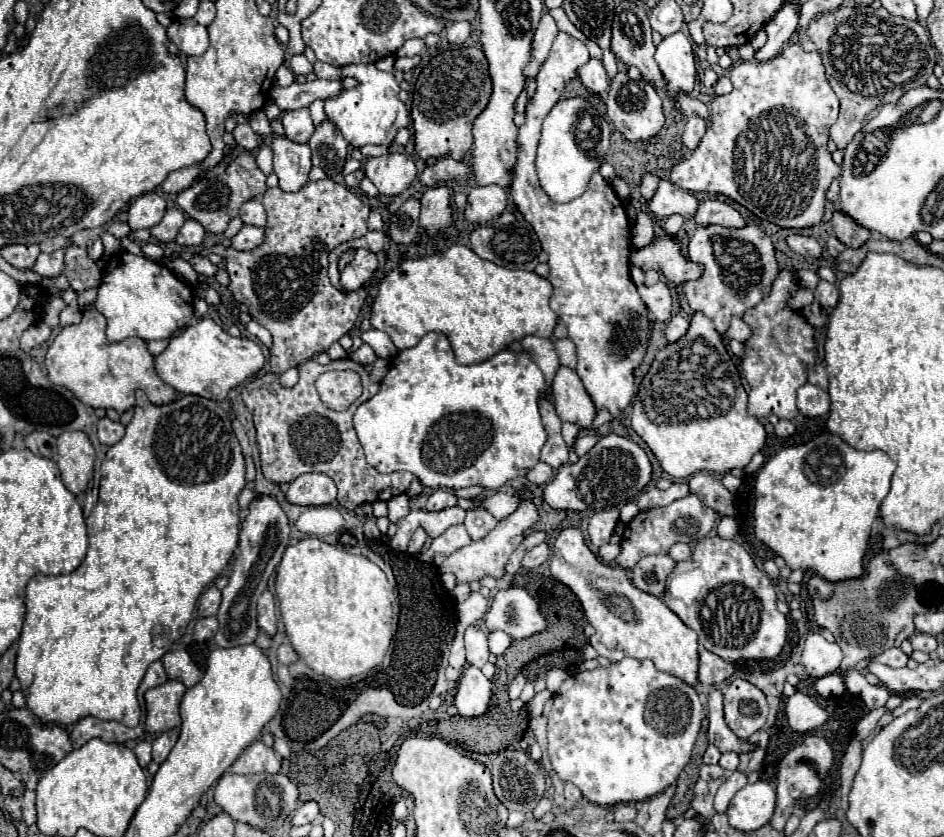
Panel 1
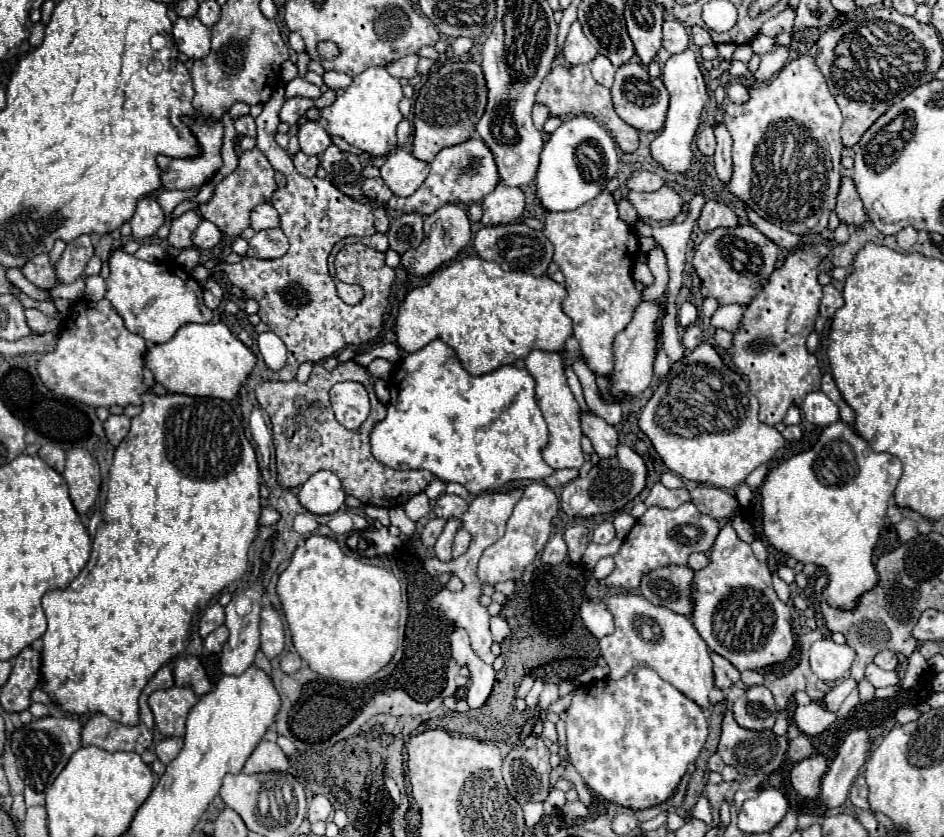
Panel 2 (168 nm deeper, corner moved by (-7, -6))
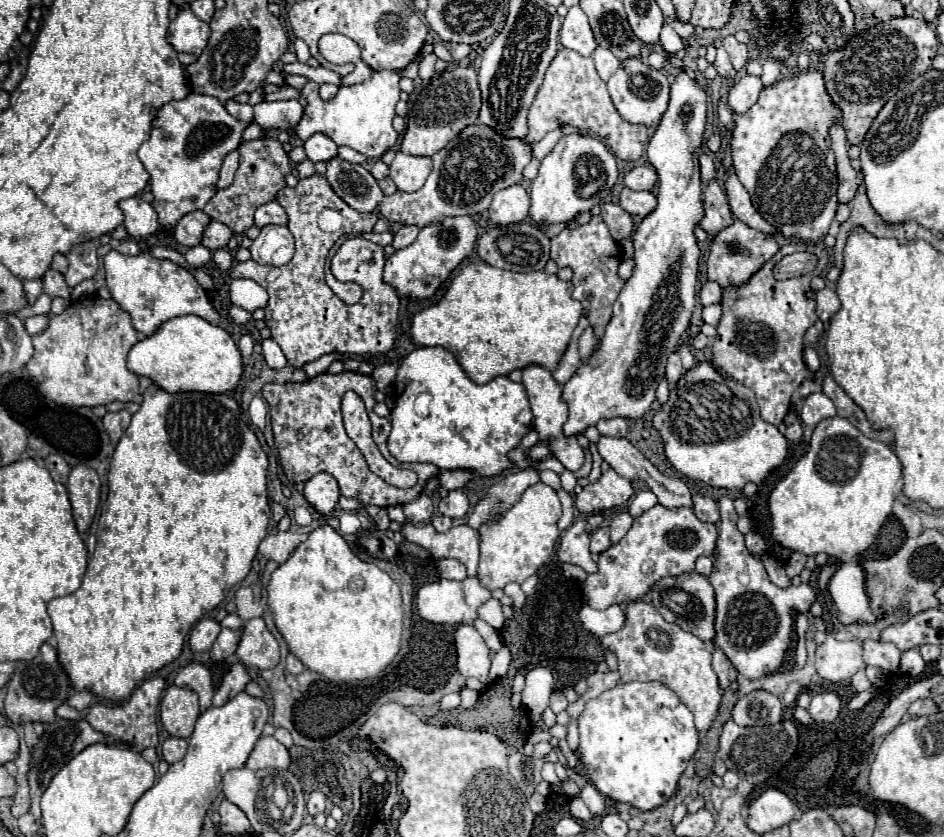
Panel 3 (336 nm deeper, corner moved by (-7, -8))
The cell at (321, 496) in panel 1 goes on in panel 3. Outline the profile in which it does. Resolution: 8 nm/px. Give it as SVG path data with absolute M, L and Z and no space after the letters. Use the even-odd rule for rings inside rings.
M320 472L306 482L304 496L320 514L330 514L340 498L338 482L328 472Z

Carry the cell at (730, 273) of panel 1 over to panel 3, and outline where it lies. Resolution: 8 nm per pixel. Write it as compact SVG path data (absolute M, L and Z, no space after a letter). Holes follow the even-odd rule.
M734 220L712 242L710 258L708 258L708 280L718 282L722 288L726 288L730 284L742 286L750 280L750 276L754 272L758 272L764 266L764 262L768 262L778 252L778 248L780 246L778 246L774 234L764 234L760 230L746 226L740 220Z

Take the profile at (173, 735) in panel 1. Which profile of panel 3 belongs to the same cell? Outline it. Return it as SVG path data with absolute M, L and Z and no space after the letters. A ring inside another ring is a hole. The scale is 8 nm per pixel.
M170 736L170 738L166 738L166 742L162 744L162 756L164 756L164 760L166 760L168 764L174 764L176 760L182 760L182 758L184 758L186 748L188 748L188 744L186 744L184 738L174 738L174 736Z

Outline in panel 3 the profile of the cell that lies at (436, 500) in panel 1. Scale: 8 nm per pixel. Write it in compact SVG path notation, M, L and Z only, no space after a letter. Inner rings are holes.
M454 490L446 498L440 500L438 508L440 508L440 512L444 516L454 518L454 520L462 520L466 516L470 504L468 504L468 498L466 498L466 494L462 490Z

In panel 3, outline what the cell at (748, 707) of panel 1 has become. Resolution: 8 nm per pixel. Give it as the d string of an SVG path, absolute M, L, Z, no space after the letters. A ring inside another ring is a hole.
M752 690L738 698L732 720L740 726L764 726L782 720L782 700L766 690Z

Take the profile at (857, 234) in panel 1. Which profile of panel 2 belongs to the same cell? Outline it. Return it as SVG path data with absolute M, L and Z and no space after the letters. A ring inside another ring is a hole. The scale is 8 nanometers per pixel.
M842 178L842 186L838 192L838 200L836 200L836 214L840 218L842 224L860 228L866 224L866 212L862 206L862 200L854 188L854 182L850 178Z

